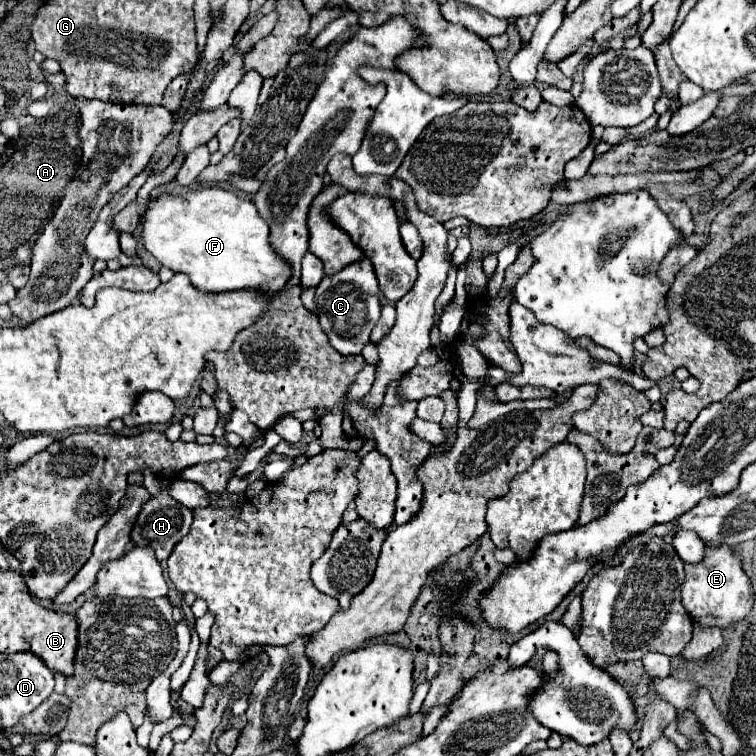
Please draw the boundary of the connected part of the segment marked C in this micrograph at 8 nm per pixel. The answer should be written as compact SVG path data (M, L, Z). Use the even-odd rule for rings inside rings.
M364 257L346 265L342 271L324 277L316 287L316 305L320 325L326 331L330 345L340 355L358 355L368 343L372 327L380 319L380 289L372 263Z

